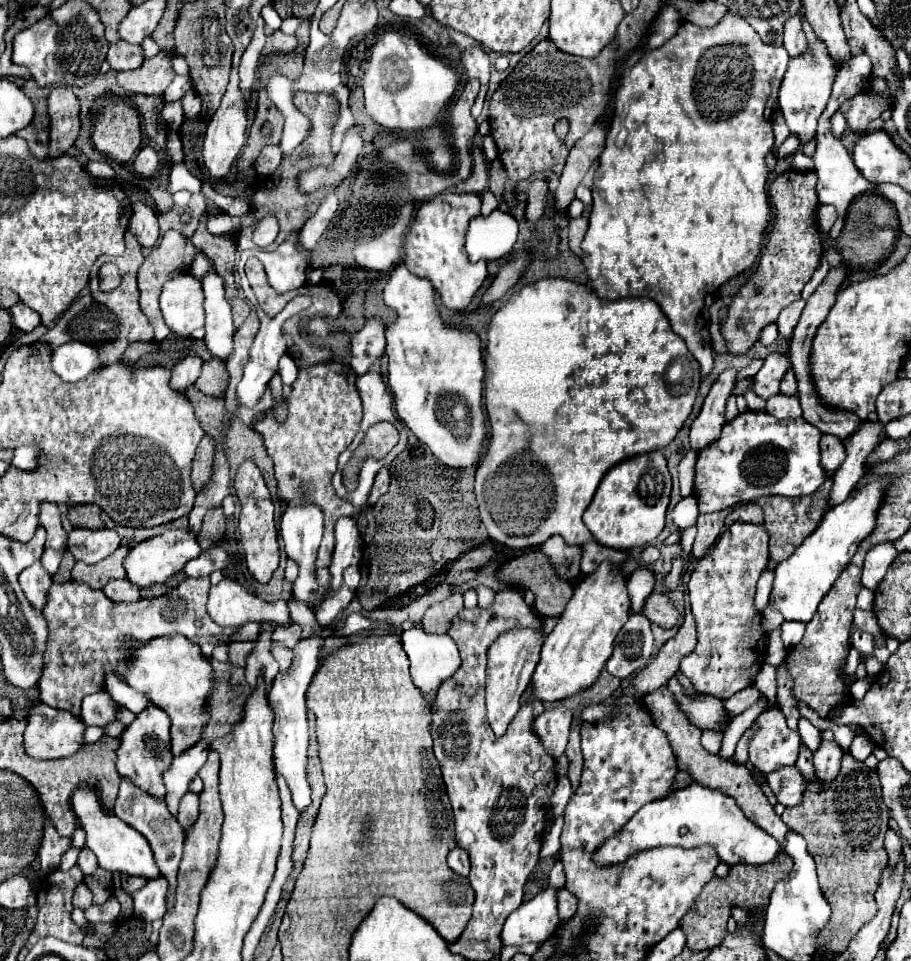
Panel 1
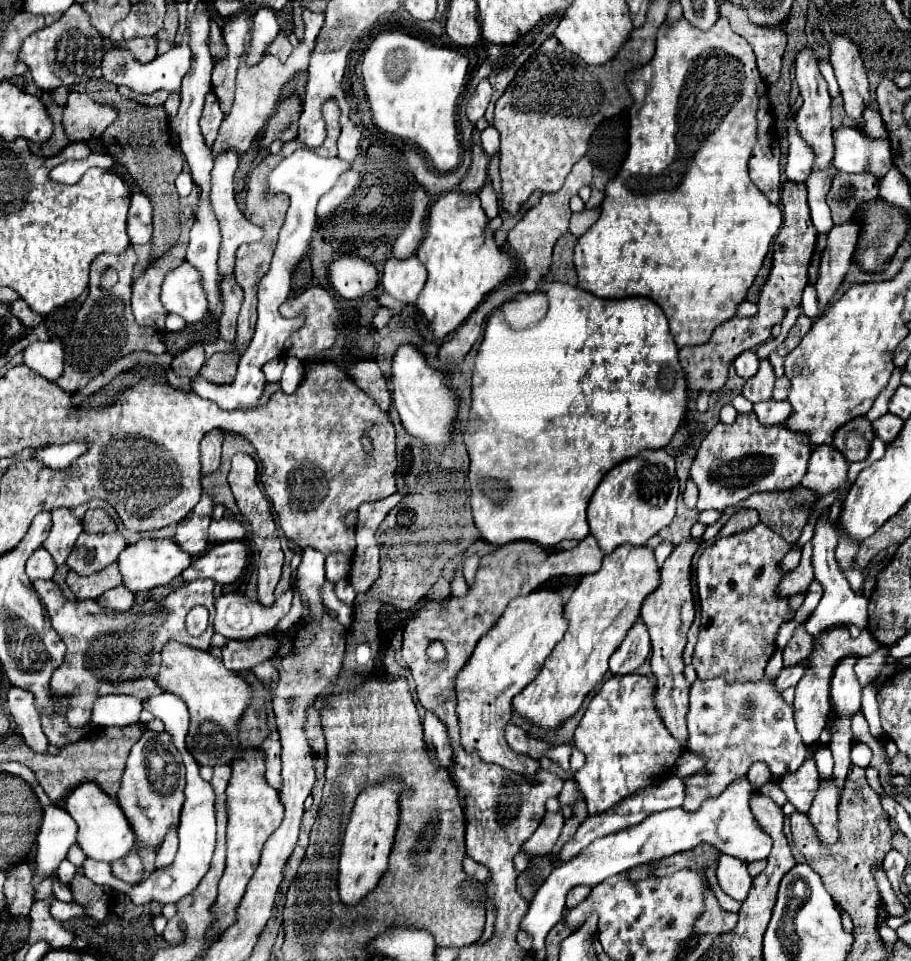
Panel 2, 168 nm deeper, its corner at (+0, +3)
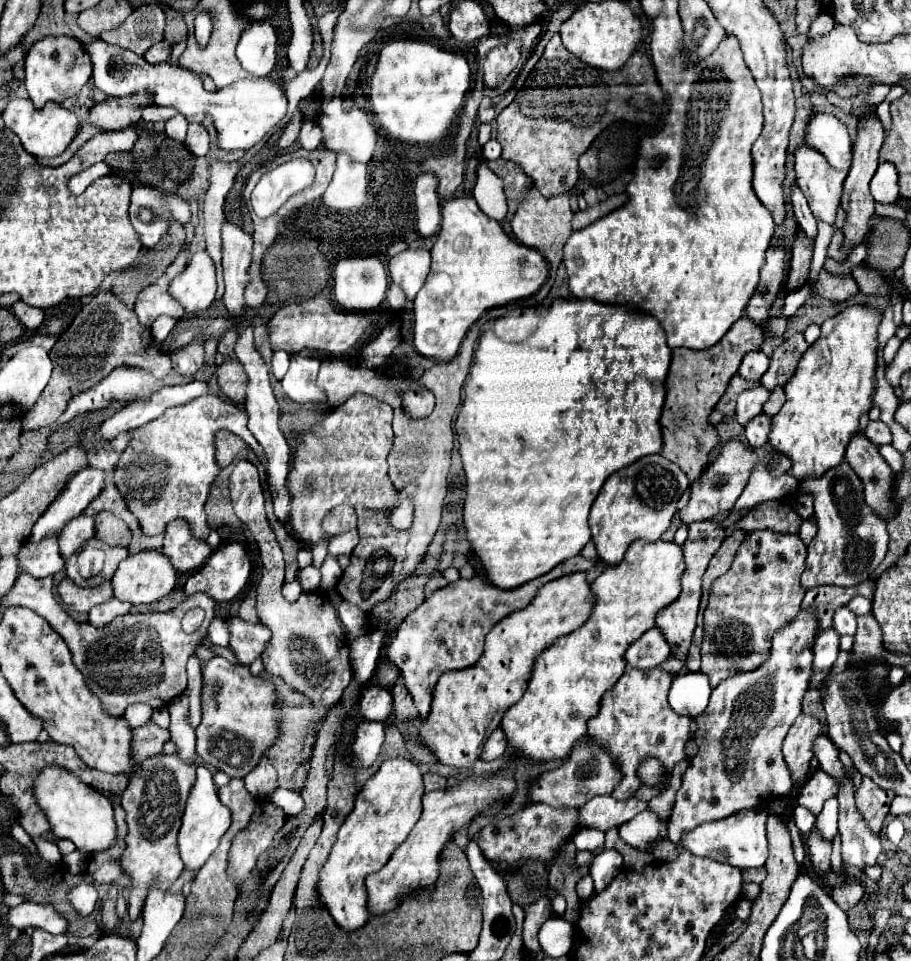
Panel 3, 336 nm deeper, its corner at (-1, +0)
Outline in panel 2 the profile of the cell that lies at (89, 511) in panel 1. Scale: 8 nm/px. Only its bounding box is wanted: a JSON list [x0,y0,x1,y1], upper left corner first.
[82,509,116,533]

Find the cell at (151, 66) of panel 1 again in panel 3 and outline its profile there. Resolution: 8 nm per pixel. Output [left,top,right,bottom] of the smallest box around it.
[143,106,177,122]

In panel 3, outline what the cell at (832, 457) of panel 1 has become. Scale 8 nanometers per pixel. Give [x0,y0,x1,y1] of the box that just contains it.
[801,462,889,588]

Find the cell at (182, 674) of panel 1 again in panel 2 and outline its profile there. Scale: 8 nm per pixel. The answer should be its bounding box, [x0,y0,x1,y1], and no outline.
[156,641,252,767]

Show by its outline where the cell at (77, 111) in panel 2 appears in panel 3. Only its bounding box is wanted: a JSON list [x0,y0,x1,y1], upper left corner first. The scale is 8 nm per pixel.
[89,94,153,130]

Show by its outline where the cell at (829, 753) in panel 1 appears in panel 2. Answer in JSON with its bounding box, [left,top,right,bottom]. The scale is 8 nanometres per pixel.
[808,779,838,845]

